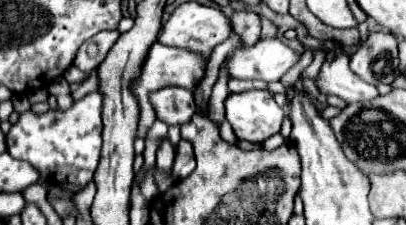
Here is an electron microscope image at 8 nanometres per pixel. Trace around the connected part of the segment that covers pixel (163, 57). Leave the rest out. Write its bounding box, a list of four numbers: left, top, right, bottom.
[130,42,206,138]

